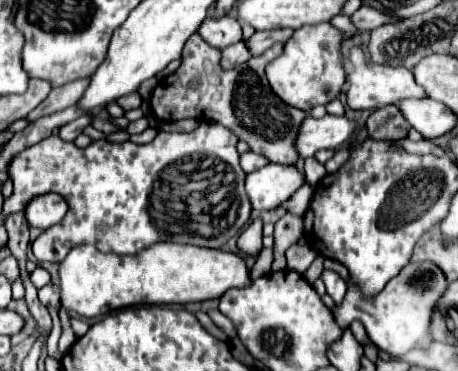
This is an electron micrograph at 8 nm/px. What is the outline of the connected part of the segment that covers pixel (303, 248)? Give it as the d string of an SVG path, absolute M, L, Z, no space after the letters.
M291 245L287 249L287 267L303 273L313 263L315 257L317 253L309 245Z

